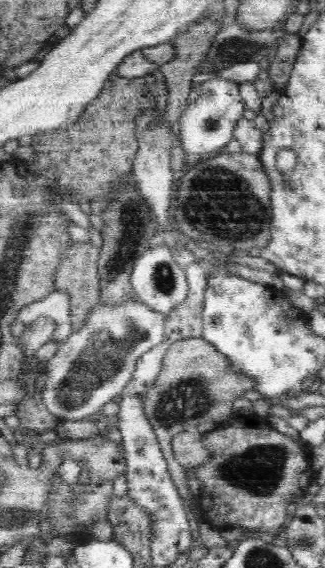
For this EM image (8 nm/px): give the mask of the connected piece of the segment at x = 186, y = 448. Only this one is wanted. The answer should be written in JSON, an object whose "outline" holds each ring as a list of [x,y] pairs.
{"outline":[[[195,430],[177,434],[171,440],[173,456],[181,466],[193,468],[210,459],[209,451],[203,446],[202,434]]]}

